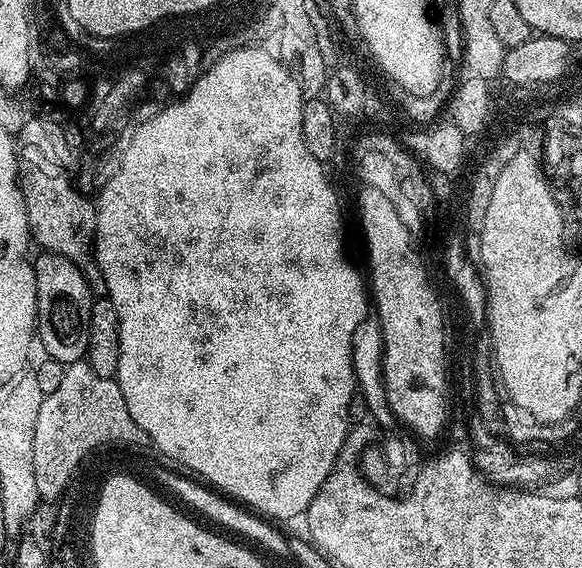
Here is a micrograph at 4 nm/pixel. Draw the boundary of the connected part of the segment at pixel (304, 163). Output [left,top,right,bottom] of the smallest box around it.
[95,49,371,520]

